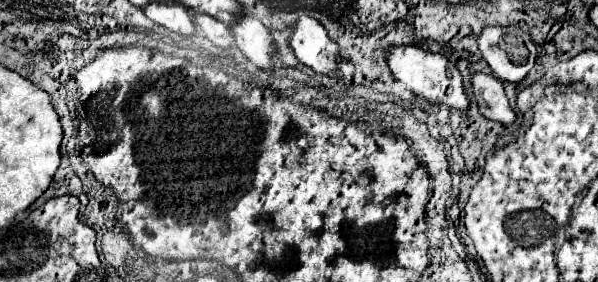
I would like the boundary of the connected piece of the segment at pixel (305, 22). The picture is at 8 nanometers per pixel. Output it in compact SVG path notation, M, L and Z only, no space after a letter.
M300 16L290 34L290 48L296 58L320 74L338 74L336 58L340 56L338 44L328 36L326 28L314 18Z

